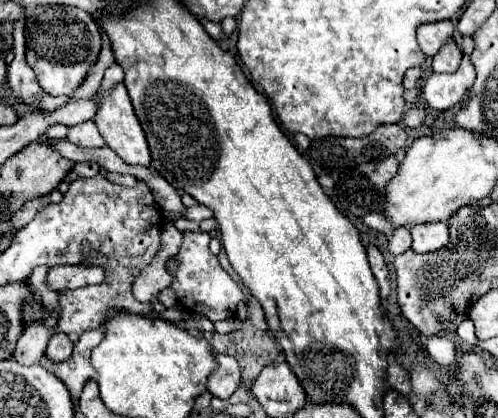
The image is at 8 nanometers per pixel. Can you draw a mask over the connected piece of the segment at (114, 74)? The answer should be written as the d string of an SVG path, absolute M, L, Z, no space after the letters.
M112 64L112 66L106 70L106 74L104 74L104 80L102 80L100 90L110 90L112 86L116 86L116 84L122 82L122 80L124 80L124 70L122 70L122 66L120 66L120 64Z

